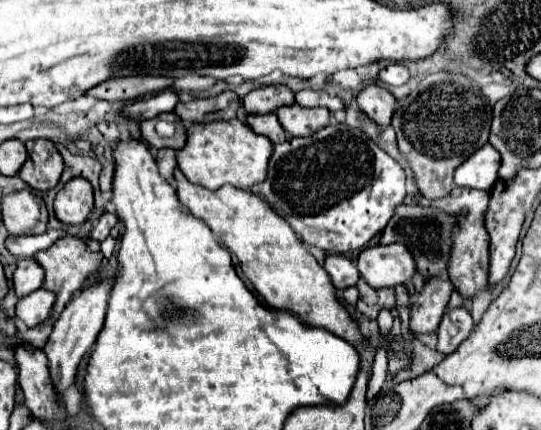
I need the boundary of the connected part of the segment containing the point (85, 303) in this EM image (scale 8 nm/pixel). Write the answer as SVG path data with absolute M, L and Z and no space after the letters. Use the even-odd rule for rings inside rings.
M99 278L99 282L87 286L81 290L81 294L77 298L73 298L65 310L61 312L59 320L55 322L53 326L53 332L43 348L43 352L47 354L49 358L49 370L51 370L51 378L53 378L53 384L55 384L55 390L57 390L57 396L59 396L59 402L61 400L61 394L63 390L67 390L73 380L75 380L75 372L77 372L77 366L81 362L81 358L85 356L85 352L91 350L97 334L101 332L103 328L103 320L105 320L105 310L107 310L107 302L109 302L109 294L113 290L113 282L115 278Z

